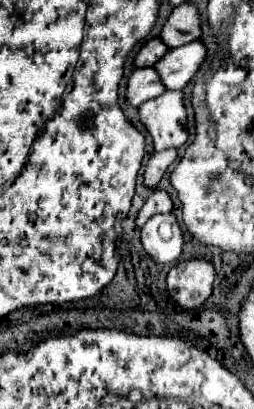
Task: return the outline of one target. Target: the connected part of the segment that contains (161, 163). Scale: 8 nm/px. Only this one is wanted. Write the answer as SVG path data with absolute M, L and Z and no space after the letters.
M168 148L162 152L154 152L146 164L146 172L144 172L144 184L148 188L156 188L160 178L164 176L164 172L168 170L168 166L176 160L176 148Z

